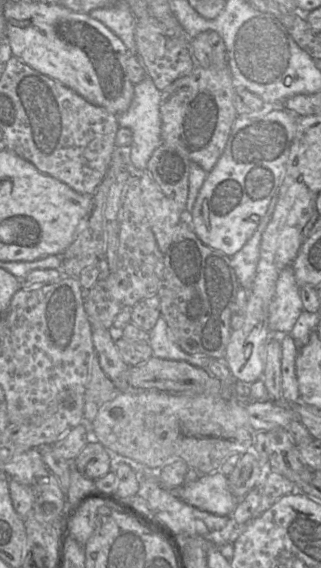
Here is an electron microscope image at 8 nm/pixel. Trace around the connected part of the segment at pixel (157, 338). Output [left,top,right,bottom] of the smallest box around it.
[149,316,217,368]

